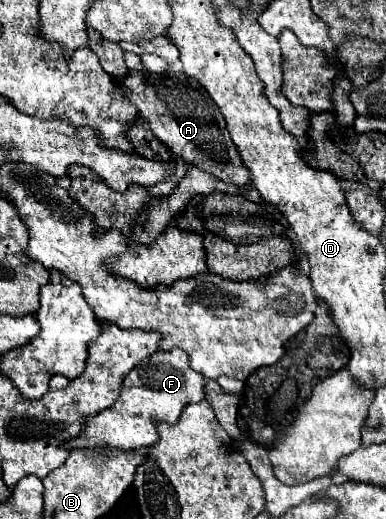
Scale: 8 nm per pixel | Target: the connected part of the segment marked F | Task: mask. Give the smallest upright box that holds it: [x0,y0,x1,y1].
[65,349,205,449]

